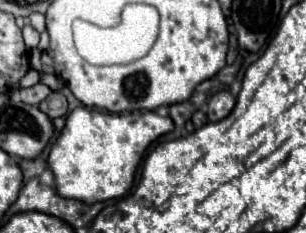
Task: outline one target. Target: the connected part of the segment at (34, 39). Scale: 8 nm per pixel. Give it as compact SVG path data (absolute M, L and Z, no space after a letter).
M31 24L23 26L23 38L25 38L27 48L35 48L39 44L39 32Z

